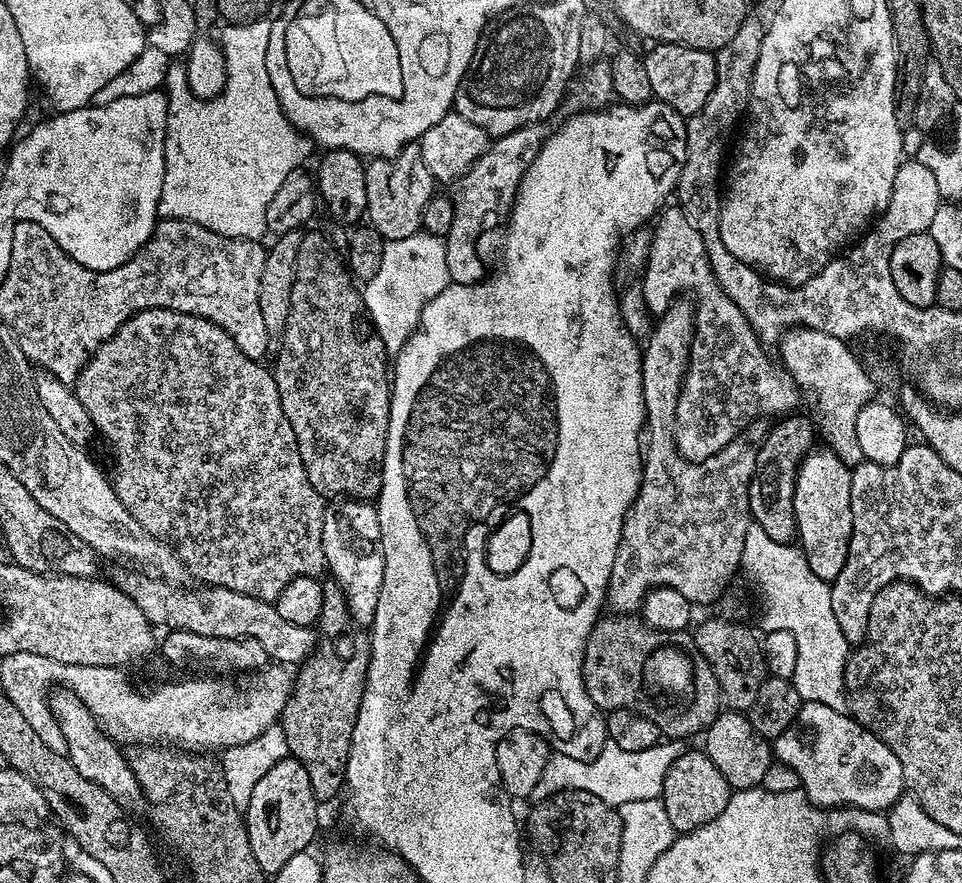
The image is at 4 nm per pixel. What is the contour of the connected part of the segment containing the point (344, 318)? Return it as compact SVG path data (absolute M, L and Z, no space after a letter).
M305 231L302 235L302 246L298 246L298 262L294 270L294 286L290 290L290 314L284 327L284 337L280 339L280 347L275 353L276 368L274 375L278 394L282 402L282 410L286 418L290 418L290 426L294 430L294 438L298 442L298 450L302 454L302 462L306 466L306 474L325 498L347 498L349 500L375 501L382 490L382 474L384 473L384 455L386 454L386 438L390 422L390 406L392 405L392 390L390 387L390 358L384 350L380 336L370 334L370 324L366 319L361 289L354 283L354 277L342 263L342 256L336 253L336 248L320 232Z

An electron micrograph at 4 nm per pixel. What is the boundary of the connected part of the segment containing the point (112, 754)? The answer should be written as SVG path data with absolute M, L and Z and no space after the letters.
M60 686L51 693L49 704L52 707L56 721L66 738L66 755L72 764L82 774L82 778L90 778L102 790L113 796L118 806L129 814L144 812L146 801L138 786L138 778L134 774L129 757L120 753L121 745L113 740L98 723L95 714L80 701L80 695L71 687Z

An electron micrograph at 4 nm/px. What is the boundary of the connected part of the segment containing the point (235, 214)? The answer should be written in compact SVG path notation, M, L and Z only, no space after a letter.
M227 23L222 27L218 40L226 58L226 86L214 99L197 100L188 91L183 63L172 62L167 70L166 174L159 215L166 220L194 222L230 238L260 240L268 232L266 206L270 206L270 198L286 174L301 167L302 136L286 118L267 73L269 26L255 23L236 28Z

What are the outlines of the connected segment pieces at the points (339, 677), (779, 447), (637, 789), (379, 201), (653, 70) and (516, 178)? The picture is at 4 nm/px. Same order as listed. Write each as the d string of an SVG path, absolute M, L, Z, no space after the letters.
M331 578L325 579L323 586L322 610L318 621L320 637L316 647L308 655L308 659L299 665L295 673L292 693L278 721L280 728L286 734L286 746L289 753L302 762L302 766L306 766L310 786L314 790L317 801L320 802L334 799L339 792L341 795L345 787L344 771L350 754L354 722L358 718L358 710L362 706L362 694L368 681L368 663L372 653L369 633L352 619L342 586L338 586L338 582Z
M788 414L777 419L773 428L769 427L764 441L756 450L756 469L750 482L751 519L774 542L792 544L796 536L796 519L794 518L794 490L796 489L796 472L800 469L801 459L813 451L812 439L817 439L818 432L813 421L801 414Z
M661 742L650 746L650 750L622 750L617 744L608 743L593 760L570 758L563 750L551 753L546 762L546 770L542 770L542 778L538 778L538 786L534 786L531 799L539 802L550 798L568 788L586 790L602 802L619 806L626 802L639 802L642 798L657 798L663 793L666 782L666 770L674 766L674 762L686 750L680 742Z
M419 143L408 144L397 156L382 156L367 161L364 173L366 174L366 220L371 227L378 230L378 234L385 241L398 238L410 238L414 233L421 231L422 210L426 210L426 202L434 194L434 181L430 170L426 170L426 162L422 162Z
M653 43L642 59L646 66L646 74L650 77L650 90L653 97L670 106L679 115L691 118L706 106L706 98L710 98L710 90L714 90L716 81L716 57L706 50L694 50L681 44Z
M543 123L531 124L510 134L493 139L478 162L455 181L450 195L454 202L454 226L446 238L446 266L450 269L453 284L478 284L485 279L484 260L480 257L480 235L505 223L510 209L516 202L516 191L524 175L534 162L546 139Z

